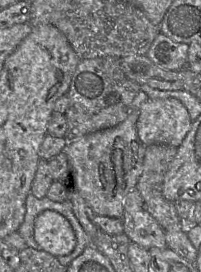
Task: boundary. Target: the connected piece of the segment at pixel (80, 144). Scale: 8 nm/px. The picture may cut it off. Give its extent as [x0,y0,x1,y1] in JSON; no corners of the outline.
[65,91,147,219]

